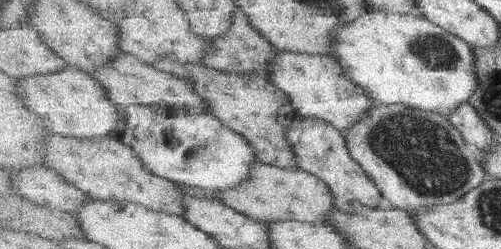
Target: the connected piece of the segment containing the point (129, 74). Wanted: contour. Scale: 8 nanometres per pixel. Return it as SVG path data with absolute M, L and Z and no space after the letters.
M120 54L103 67L90 71L101 81L109 98L118 105L138 105L138 107L156 107L162 115L201 115L208 114L209 101L196 93L194 84L185 78L155 69L140 58L130 54Z

